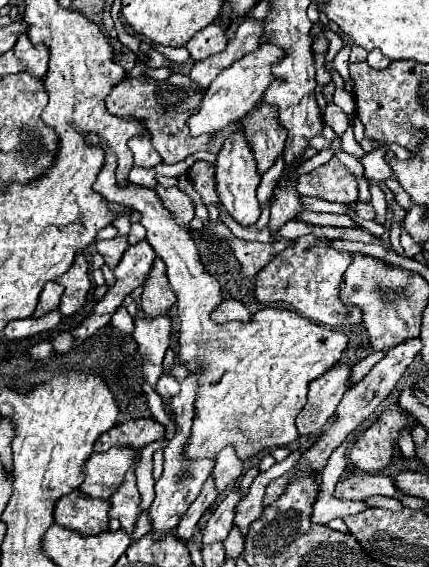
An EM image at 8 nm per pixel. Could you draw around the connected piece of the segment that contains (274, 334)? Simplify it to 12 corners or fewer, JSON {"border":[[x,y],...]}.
{"border":[[94,191],[142,213],[200,377],[186,457],[244,461],[300,439],[308,383],[348,335],[262,307],[214,323],[221,286],[156,191]]}

